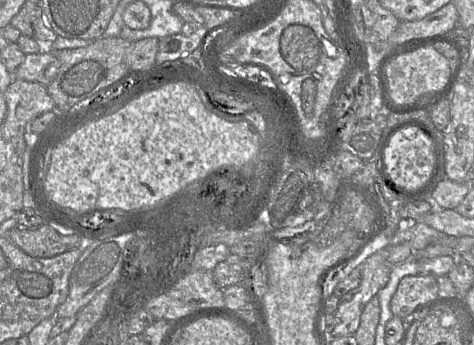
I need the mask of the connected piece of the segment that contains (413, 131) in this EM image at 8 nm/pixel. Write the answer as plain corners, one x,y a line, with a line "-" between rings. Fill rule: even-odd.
416,126
399,129
388,139
382,153
385,179
405,194
420,193
430,184
437,170
437,161
435,143

